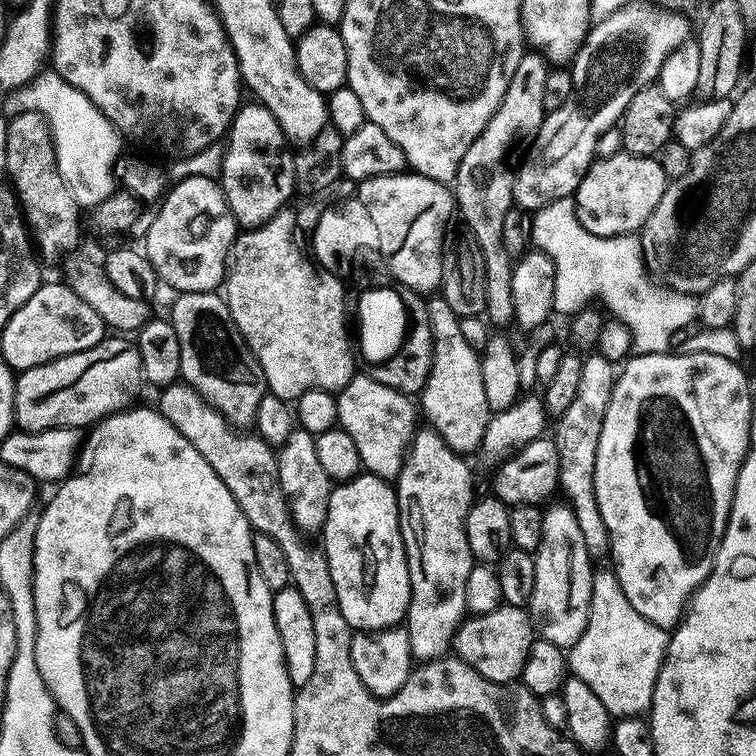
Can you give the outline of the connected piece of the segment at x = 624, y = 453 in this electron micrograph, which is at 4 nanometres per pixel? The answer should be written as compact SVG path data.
M669 350L645 356L633 355L619 369L614 394L610 394L610 406L606 406L606 418L602 422L602 438L598 438L598 458L594 466L594 490L598 498L598 510L602 510L602 522L606 522L610 561L612 560L613 564L611 567L622 586L622 594L630 598L630 606L634 606L634 610L638 610L642 618L650 618L654 626L669 630L679 624L684 616L684 609L688 607L688 601L704 585L714 566L718 546L730 518L740 467L748 453L750 422L754 418L752 388L748 385L747 374L730 357L723 356L720 352L692 351Z

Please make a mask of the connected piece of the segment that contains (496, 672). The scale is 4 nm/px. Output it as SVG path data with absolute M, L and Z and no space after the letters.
M503 603L490 610L490 614L469 615L456 631L452 648L455 655L465 660L478 674L482 674L482 678L499 684L510 684L519 681L533 639L532 617L527 608L515 608Z

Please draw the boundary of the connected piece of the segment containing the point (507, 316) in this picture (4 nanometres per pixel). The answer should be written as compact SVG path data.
M525 51L514 70L514 78L510 78L510 86L506 86L506 94L502 94L498 110L494 110L490 122L486 122L482 134L470 142L470 150L466 150L454 181L454 204L459 219L460 216L464 219L469 234L473 236L469 237L475 243L478 260L482 265L486 316L493 325L511 325L516 318L512 289L514 258L506 254L506 246L502 243L502 226L506 222L506 214L514 207L512 195L516 168L512 164L512 151L523 140L524 143L531 141L542 126L546 115L544 103L549 71L549 61L541 53Z

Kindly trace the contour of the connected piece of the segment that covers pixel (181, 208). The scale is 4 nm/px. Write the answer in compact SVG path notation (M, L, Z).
M213 178L177 180L167 189L158 207L148 237L142 243L157 276L176 294L217 291L224 283L232 244L238 235L236 219L219 183Z

